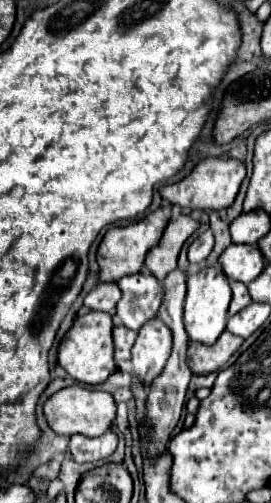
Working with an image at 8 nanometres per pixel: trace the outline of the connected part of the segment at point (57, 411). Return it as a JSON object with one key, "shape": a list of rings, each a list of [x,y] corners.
{"shape":[[[69,386],[55,392],[45,404],[43,414],[49,424],[49,428],[57,434],[73,436],[73,434],[85,434],[85,436],[101,436],[109,430],[113,418],[115,418],[115,400],[109,392],[91,390],[83,386]]]}

